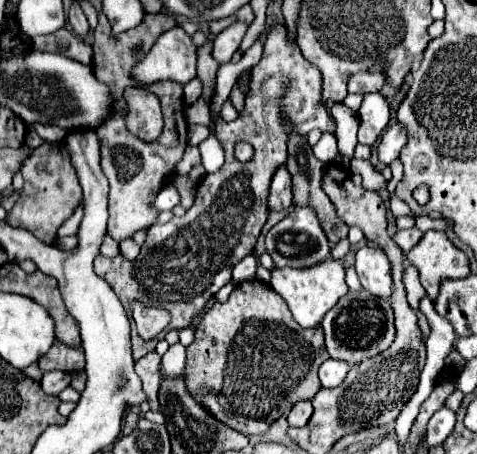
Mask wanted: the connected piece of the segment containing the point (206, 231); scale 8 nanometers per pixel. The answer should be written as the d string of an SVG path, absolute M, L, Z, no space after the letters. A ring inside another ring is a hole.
M273 23L265 37L263 57L253 67L251 91L241 117L231 123L221 119L215 123L215 135L225 149L225 165L217 173L203 177L205 181L197 185L195 203L185 217L173 217L165 225L149 227L135 261L97 255L95 273L107 279L121 301L139 299L147 305L163 307L173 315L171 329L189 327L207 301L231 281L233 267L245 255L253 253L261 227L267 221L267 189L271 177L287 161L289 123L299 135L307 135L311 129L335 131L335 123L329 119L327 107L319 103L319 97L319 69L305 61L297 43L289 39L285 23ZM239 141L253 145L253 157L247 163L235 157L235 145Z

